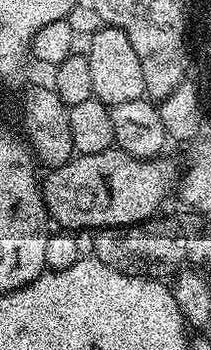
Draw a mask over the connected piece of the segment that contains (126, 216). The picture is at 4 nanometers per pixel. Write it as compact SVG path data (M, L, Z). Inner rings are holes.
M111 147L107 149L103 153L91 153L91 154L77 154L74 155L70 161L61 165L59 167L52 167L48 172L47 176L44 175L44 178L41 182L41 189L43 192L43 203L47 209L48 215L52 221L57 220L58 224L62 229L79 231L79 228L87 228L91 226L89 229L102 229L108 226L128 226L128 225L136 225L145 221L148 221L162 204L163 200L168 196L169 192L174 188L176 189L178 180L179 180L179 171L177 172L177 166L175 163L165 160L166 157L159 157L157 159L139 159L135 157L129 156L123 150L120 150L116 147Z

